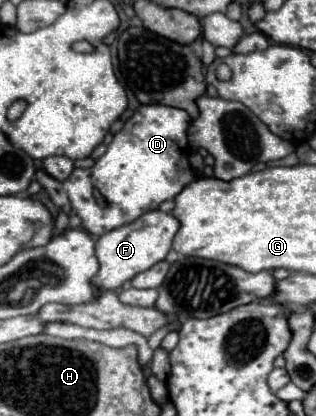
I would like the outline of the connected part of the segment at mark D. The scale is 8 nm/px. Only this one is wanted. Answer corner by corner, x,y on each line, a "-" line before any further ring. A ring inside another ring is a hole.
141,105
133,117
123,125
123,129
113,137
109,143
107,151
95,161
93,167
89,169
75,169
69,179
63,183
69,201
75,209
75,213
81,217
81,227
91,233
91,235
103,235
107,231
113,231
117,227
133,223
137,217
143,213
155,211
163,201
175,199
185,185
189,185
195,175
191,171
191,165
185,157
185,141
187,141
187,125
189,125
189,115
183,109
169,109
163,105
-
93,191
99,191
105,199
107,205
99,205
95,201

